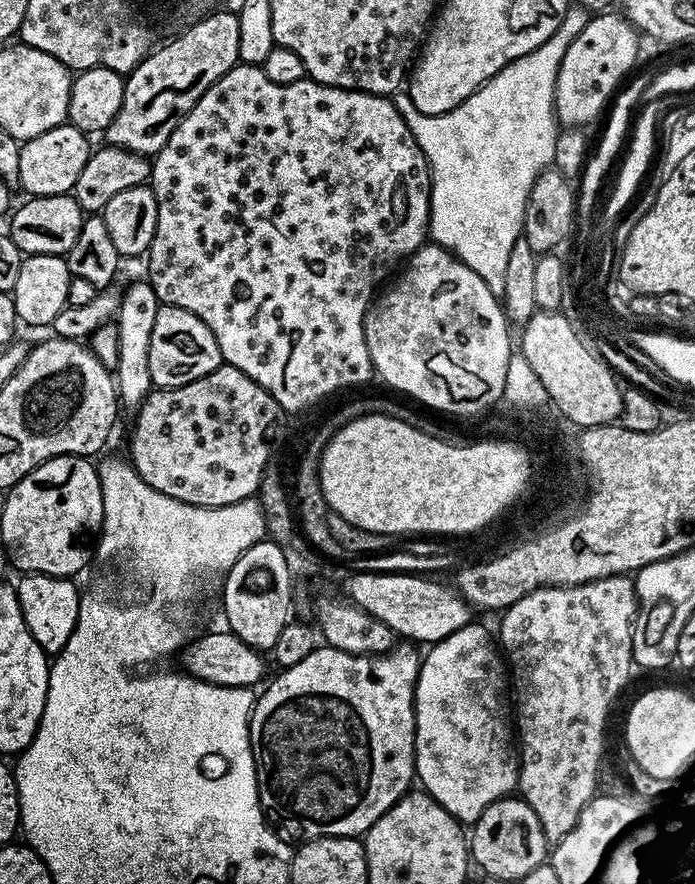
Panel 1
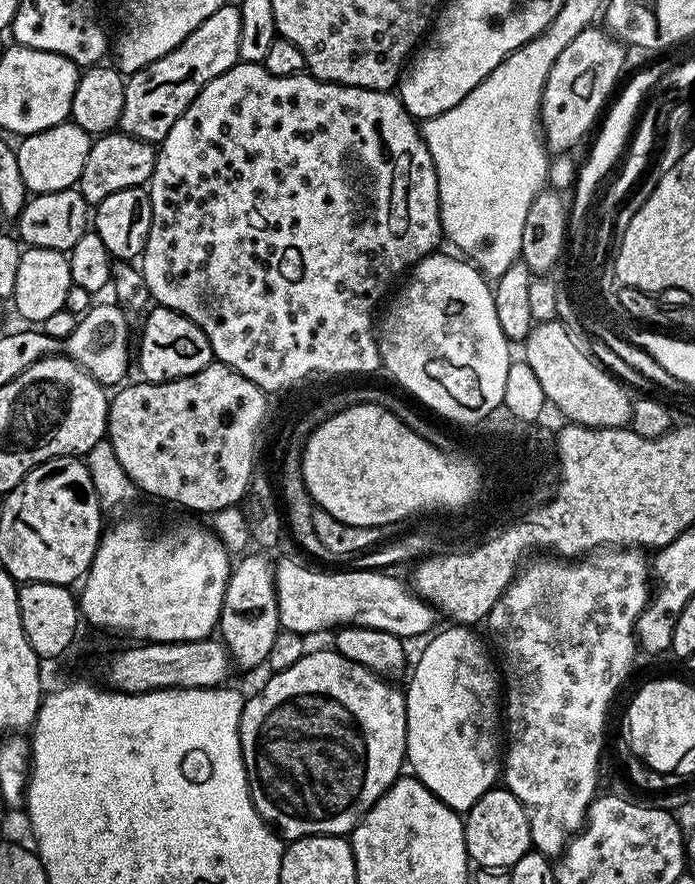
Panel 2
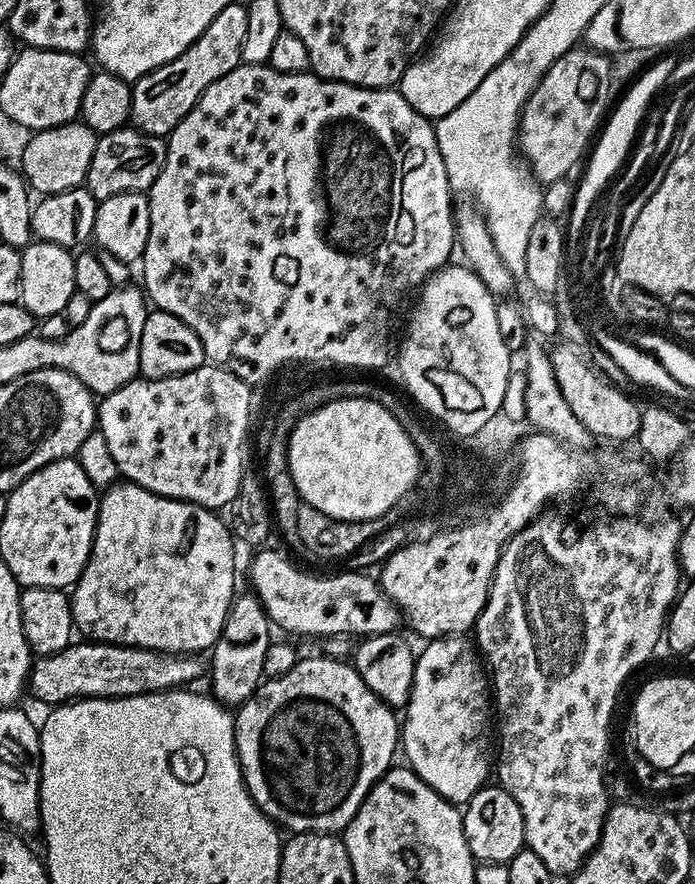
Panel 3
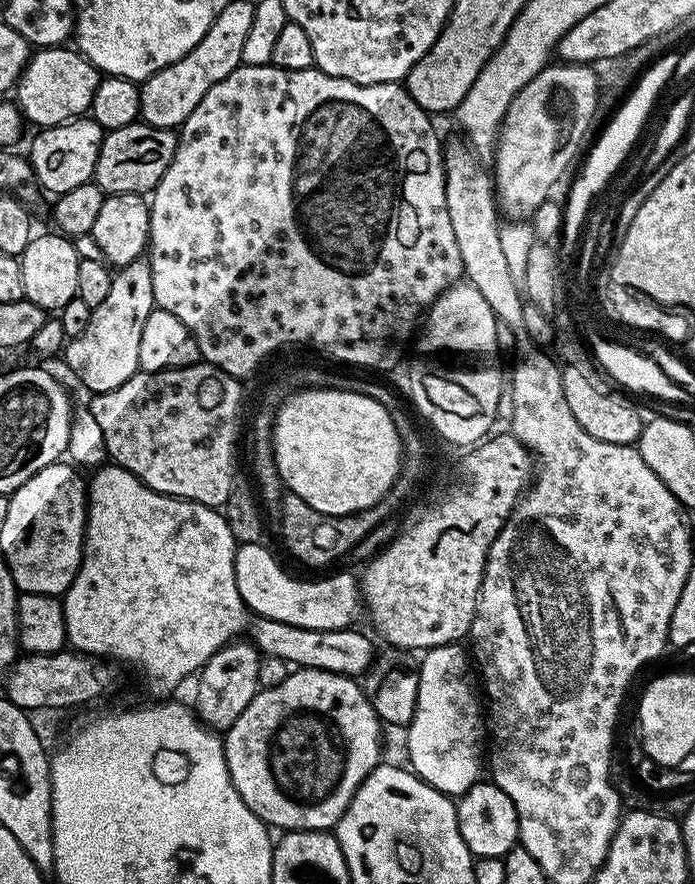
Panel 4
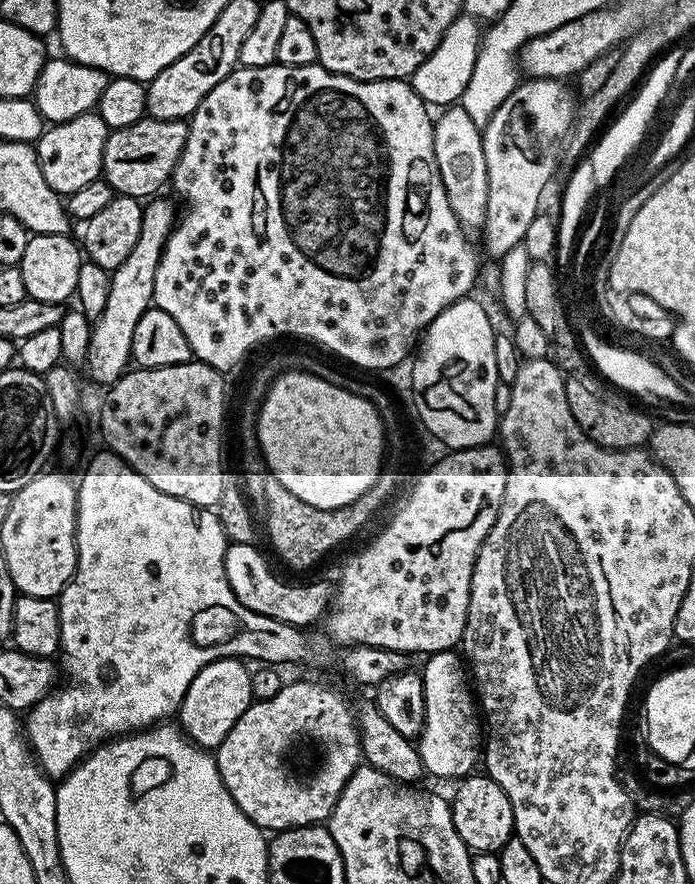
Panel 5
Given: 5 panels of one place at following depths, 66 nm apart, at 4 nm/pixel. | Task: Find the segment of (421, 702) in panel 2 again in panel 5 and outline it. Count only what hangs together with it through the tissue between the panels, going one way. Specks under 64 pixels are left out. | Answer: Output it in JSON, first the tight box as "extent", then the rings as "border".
{"extent":[418,651,482,781],"border":[[[455,651],[434,652],[422,671],[426,694],[426,722],[418,737],[425,773],[455,781],[473,771],[482,756],[482,716],[465,661]]]}

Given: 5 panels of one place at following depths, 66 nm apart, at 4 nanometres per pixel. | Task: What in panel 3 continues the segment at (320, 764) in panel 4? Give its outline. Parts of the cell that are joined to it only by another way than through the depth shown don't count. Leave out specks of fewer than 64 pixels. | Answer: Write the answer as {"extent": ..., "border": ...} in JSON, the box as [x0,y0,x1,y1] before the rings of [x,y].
{"extent":[234,654,402,834],"border":[[[323,654],[312,656],[309,660],[297,659],[294,670],[290,670],[290,674],[282,674],[273,680],[265,679],[255,694],[239,705],[234,716],[234,727],[236,730],[236,757],[240,763],[240,772],[244,776],[244,784],[252,800],[264,811],[264,815],[269,820],[275,822],[281,829],[289,828],[289,833],[292,834],[302,832],[343,833],[346,825],[358,814],[366,794],[370,794],[374,785],[388,773],[389,768],[393,767],[395,760],[392,759],[395,758],[396,752],[398,756],[398,749],[402,744],[402,724],[397,713],[389,708],[386,702],[382,702],[378,694],[370,690],[370,686],[366,686],[364,677],[358,675],[347,659],[333,658]]]}

